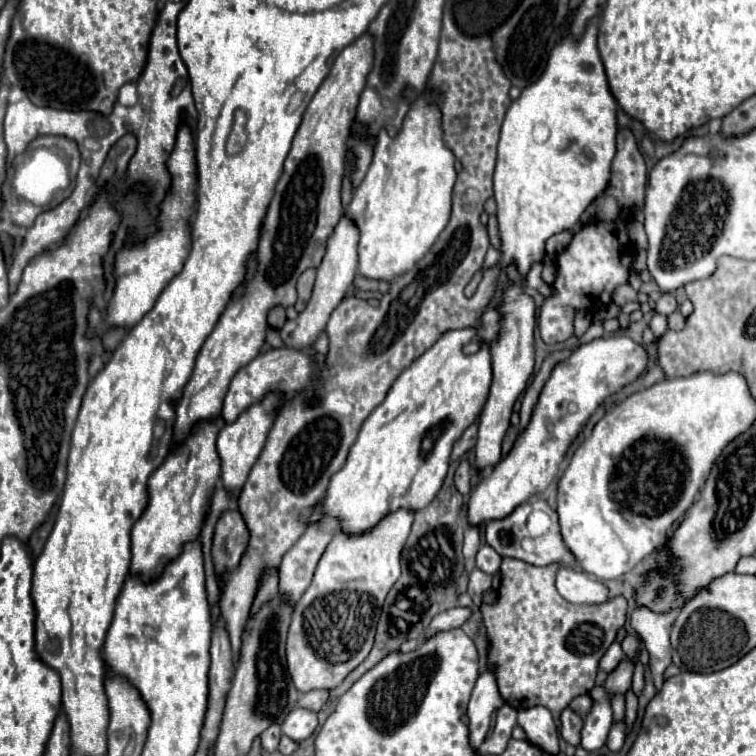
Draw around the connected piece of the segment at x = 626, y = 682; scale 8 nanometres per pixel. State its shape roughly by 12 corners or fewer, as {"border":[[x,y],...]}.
{"border":[[625,657],[611,673],[605,689],[625,693],[631,687],[635,659]]}

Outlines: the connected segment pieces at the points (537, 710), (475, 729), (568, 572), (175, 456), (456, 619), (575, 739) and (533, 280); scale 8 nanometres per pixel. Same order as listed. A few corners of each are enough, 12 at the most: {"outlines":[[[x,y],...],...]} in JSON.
{"outlines":[[[547,707],[519,711],[519,725],[539,749],[557,755],[559,733]],[[485,669],[467,707],[471,749],[485,741],[501,705],[493,671]],[[561,567],[555,587],[571,603],[599,605],[607,587]],[[201,421],[149,477],[129,575],[145,583],[201,533],[221,475]],[[465,607],[443,611],[427,625],[423,637],[461,627],[471,611]],[[569,707],[561,711],[561,735],[579,745],[583,719]],[[533,263],[527,273],[527,287],[543,297],[551,295],[551,285],[541,279],[541,263]]]}

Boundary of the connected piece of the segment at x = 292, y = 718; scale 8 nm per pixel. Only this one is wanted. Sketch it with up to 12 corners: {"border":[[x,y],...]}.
{"border":[[295,707],[281,723],[297,743],[317,729],[317,713]]}

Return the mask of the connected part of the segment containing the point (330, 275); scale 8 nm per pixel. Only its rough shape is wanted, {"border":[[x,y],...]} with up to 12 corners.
{"border":[[347,153],[343,215],[327,239],[313,297],[281,329],[285,347],[313,345],[357,275],[359,227],[347,217],[355,157]]}

